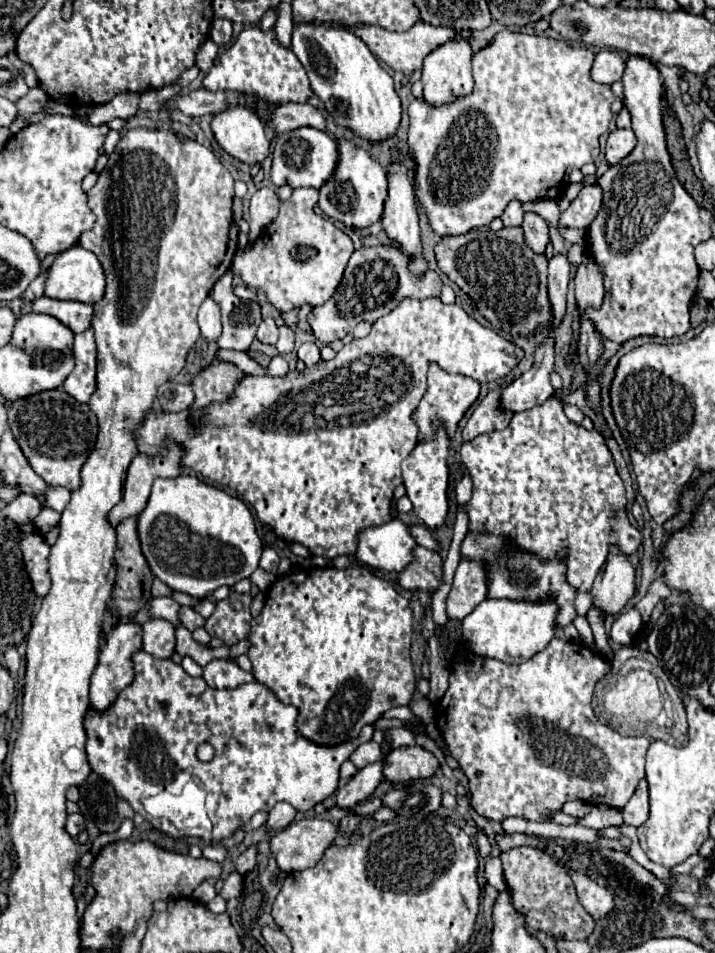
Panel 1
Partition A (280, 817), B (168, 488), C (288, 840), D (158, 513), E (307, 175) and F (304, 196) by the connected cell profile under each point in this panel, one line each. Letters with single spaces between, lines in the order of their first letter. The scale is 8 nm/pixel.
A
B D
C
E
F

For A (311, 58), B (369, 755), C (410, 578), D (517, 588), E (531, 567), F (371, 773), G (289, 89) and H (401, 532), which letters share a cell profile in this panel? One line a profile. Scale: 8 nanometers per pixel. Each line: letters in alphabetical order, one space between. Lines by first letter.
A
B
C
D E
F
G
H

